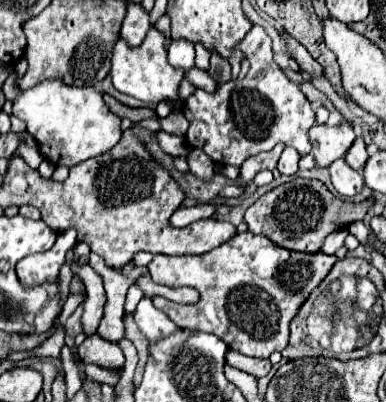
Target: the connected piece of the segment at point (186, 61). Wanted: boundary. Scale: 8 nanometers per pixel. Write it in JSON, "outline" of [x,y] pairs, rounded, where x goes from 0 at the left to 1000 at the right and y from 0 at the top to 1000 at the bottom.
{"outline":[[[446,100],[435,119],[435,154],[451,169],[466,169],[477,179],[503,169],[503,109],[487,109],[482,100]]]}

